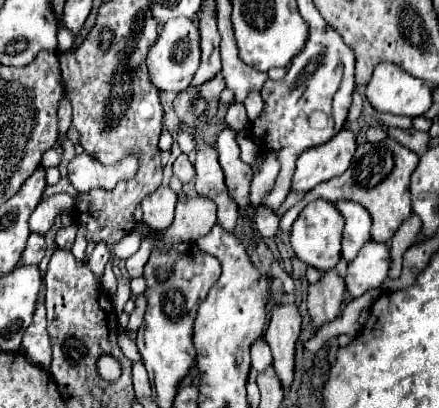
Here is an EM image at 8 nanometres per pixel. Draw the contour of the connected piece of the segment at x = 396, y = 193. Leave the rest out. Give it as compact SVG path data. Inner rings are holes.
M386 138L378 144L366 142L366 144L356 148L352 162L342 176L336 176L336 178L330 178L328 182L318 184L314 190L310 190L306 194L306 198L300 204L292 206L280 218L280 230L288 232L294 224L294 220L298 218L298 214L302 212L302 208L316 198L324 198L328 202L336 202L338 198L350 198L352 202L362 204L370 212L370 216L372 216L372 240L388 242L396 234L398 226L402 222L406 222L406 218L412 212L412 206L410 206L412 200L410 200L410 188L408 186L410 186L410 172L414 172L416 164L418 164L418 154L400 146L392 138Z

